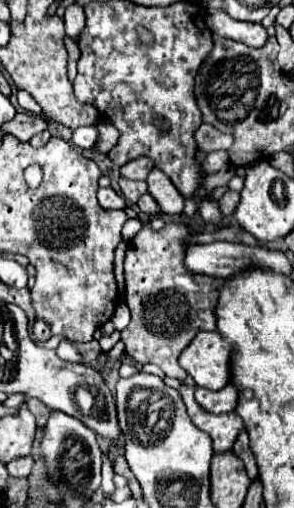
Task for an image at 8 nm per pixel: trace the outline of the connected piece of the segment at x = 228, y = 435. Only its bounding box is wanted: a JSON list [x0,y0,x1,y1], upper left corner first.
[181,386,243,454]

